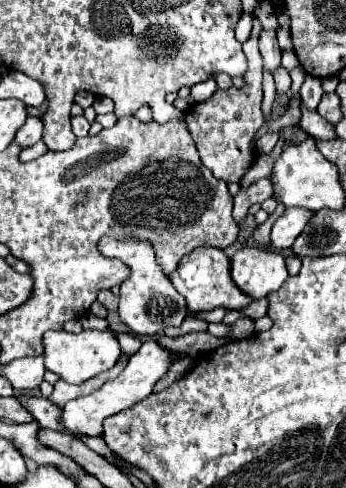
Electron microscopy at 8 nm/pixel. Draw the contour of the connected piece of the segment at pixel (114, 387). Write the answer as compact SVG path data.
M146 339L142 343L142 347L138 349L138 353L134 353L130 357L126 369L116 379L104 383L94 393L86 395L86 397L72 399L64 405L62 417L60 417L62 431L66 431L70 435L76 435L76 437L102 437L104 419L108 419L108 417L132 407L134 403L146 399L152 393L156 381L170 369L170 363L172 363L170 361L170 351L160 349L160 345L154 339Z

